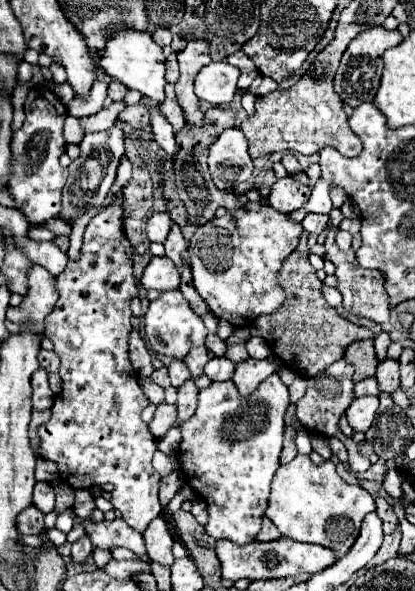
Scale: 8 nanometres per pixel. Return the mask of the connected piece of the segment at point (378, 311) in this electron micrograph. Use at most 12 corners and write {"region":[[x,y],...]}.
{"region":[[325,240],[343,308],[377,324],[389,322],[389,294],[379,270],[357,264],[353,250]]}

